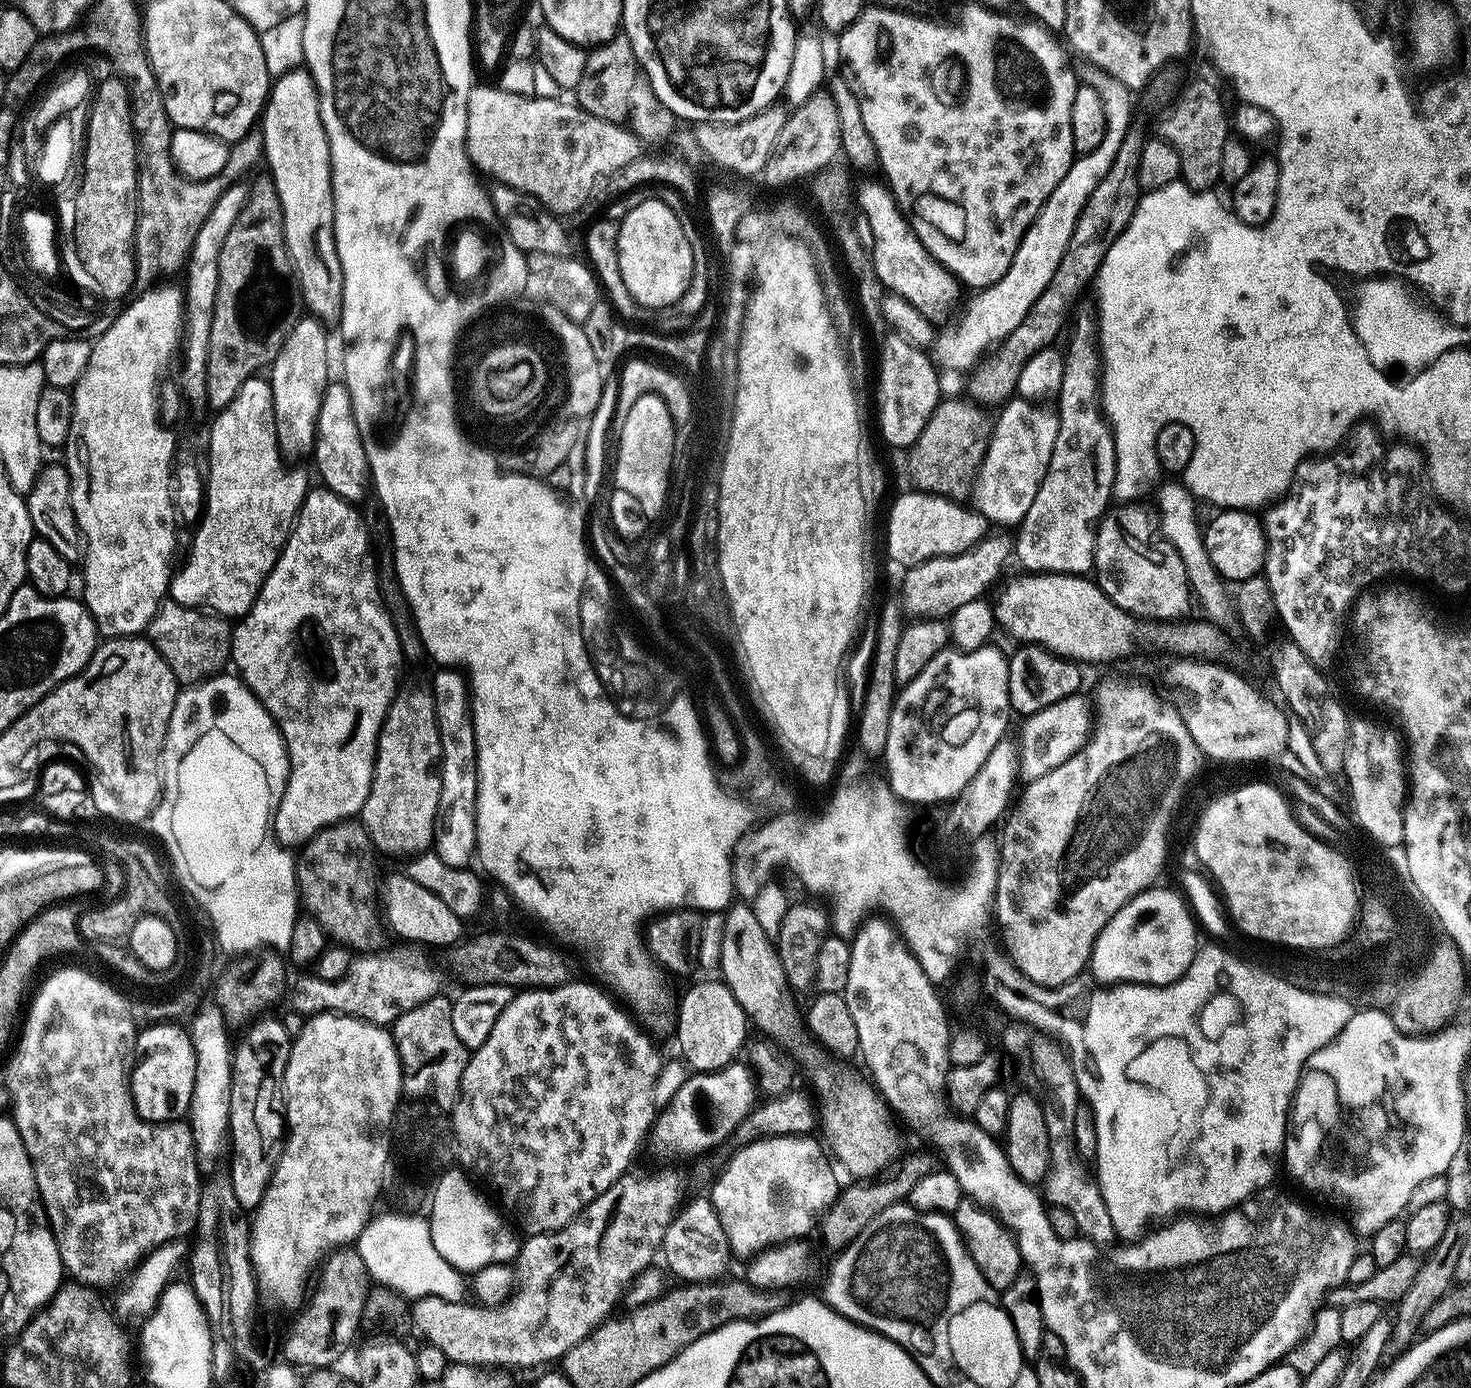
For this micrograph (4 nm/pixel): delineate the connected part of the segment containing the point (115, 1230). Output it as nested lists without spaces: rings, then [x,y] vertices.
[[[60,968],[53,976],[44,980],[40,989],[35,989],[30,1003],[26,1008],[26,1015],[22,1020],[22,1031],[15,1045],[16,1056],[9,1055],[8,1069],[4,1072],[4,1080],[8,1083],[8,1096],[16,1107],[14,1119],[18,1126],[18,1134],[22,1134],[22,1142],[26,1146],[26,1154],[30,1154],[30,1162],[34,1170],[34,1178],[38,1182],[40,1201],[44,1204],[44,1213],[48,1215],[48,1225],[58,1246],[58,1254],[64,1263],[65,1273],[73,1281],[84,1285],[91,1285],[96,1290],[108,1288],[116,1284],[120,1279],[127,1277],[139,1265],[145,1256],[149,1256],[156,1248],[163,1244],[170,1244],[188,1235],[195,1229],[198,1218],[198,1206],[200,1205],[200,1185],[202,1172],[196,1169],[198,1153],[196,1145],[192,1143],[191,1123],[184,1120],[171,1120],[169,1124],[155,1124],[144,1120],[138,1114],[138,1110],[132,1101],[132,1085],[130,1077],[136,1051],[136,1038],[138,1024],[132,1021],[128,1013],[128,1004],[107,984],[80,968]]]

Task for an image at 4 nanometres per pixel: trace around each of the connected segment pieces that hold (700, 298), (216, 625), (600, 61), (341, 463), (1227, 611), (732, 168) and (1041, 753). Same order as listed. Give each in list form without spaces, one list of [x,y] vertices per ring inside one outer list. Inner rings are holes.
[[[596,218],[587,225],[588,233],[584,236],[584,248],[588,251],[586,255],[587,263],[593,272],[601,289],[608,291],[607,299],[610,301],[617,317],[635,322],[640,326],[650,325],[651,331],[663,334],[683,334],[697,323],[696,315],[704,308],[704,303],[708,300],[708,279],[710,272],[703,266],[703,256],[709,252],[708,244],[700,248],[700,272],[692,272],[692,281],[686,290],[686,294],[676,304],[671,304],[668,308],[643,308],[633,300],[630,290],[626,290],[626,282],[622,282],[622,270],[618,266],[618,230],[619,223],[607,218]],[[652,320],[652,324],[650,323]],[[696,320],[696,321],[695,321]]]
[[[168,598],[161,604],[146,634],[155,648],[170,665],[177,683],[191,686],[217,675],[231,659],[231,625],[219,615],[201,609],[184,607]]]
[[[617,34],[612,40],[597,44],[588,52],[586,70],[582,70],[582,82],[578,82],[574,89],[575,103],[582,110],[594,114],[594,118],[624,124],[631,114],[630,94],[637,75],[634,46],[630,46],[630,38]]]
[[[342,382],[329,383],[322,394],[322,410],[318,410],[316,423],[316,447],[314,461],[320,471],[323,487],[338,494],[349,504],[359,505],[370,496],[373,487],[372,471],[366,458],[366,446],[362,434],[358,434],[358,422],[354,418],[354,402],[350,390]]]
[[[1183,483],[1163,484],[1159,485],[1158,491],[1155,493],[1155,496],[1157,495],[1155,507],[1158,509],[1160,517],[1160,528],[1163,529],[1164,536],[1167,537],[1169,542],[1176,547],[1182,562],[1186,566],[1191,595],[1195,599],[1196,596],[1200,599],[1200,604],[1204,607],[1203,615],[1213,624],[1227,625],[1227,620],[1233,619],[1234,604],[1230,599],[1230,592],[1228,594],[1227,590],[1224,589],[1226,587],[1225,581],[1216,573],[1210,562],[1210,554],[1206,554],[1204,533],[1201,525],[1196,525],[1197,501]]]
[[[780,102],[771,104],[766,110],[733,124],[696,124],[696,144],[718,167],[740,176],[759,177],[790,115],[789,109],[782,105]]]
[[[1077,694],[1062,698],[1062,702],[1054,702],[1054,706],[1046,706],[1046,710],[1038,710],[1032,716],[1023,717],[1022,723],[1018,739],[1018,776],[1021,781],[1031,782],[1042,778],[1042,774],[1050,774],[1054,766],[1062,766],[1066,758],[1085,744],[1092,731],[1094,712],[1089,697],[1087,700],[1084,694]]]

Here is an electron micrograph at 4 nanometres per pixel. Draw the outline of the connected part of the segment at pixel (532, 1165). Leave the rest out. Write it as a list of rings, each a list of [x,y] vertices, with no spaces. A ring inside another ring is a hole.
[[[573,982],[557,988],[517,991],[506,1006],[506,1010],[498,1014],[498,1022],[494,1022],[494,1030],[490,1030],[490,1038],[486,1038],[486,1042],[482,1042],[482,1046],[475,1048],[469,1055],[466,1070],[462,1070],[460,1096],[456,1100],[456,1107],[450,1112],[454,1156],[459,1167],[475,1177],[485,1189],[493,1188],[496,1191],[495,1199],[498,1204],[500,1199],[499,1207],[515,1221],[519,1231],[528,1236],[556,1232],[564,1228],[572,1219],[580,1215],[580,1211],[585,1206],[594,1202],[598,1194],[610,1190],[614,1181],[631,1169],[628,1167],[631,1166],[636,1151],[642,1148],[646,1137],[652,1131],[652,1125],[656,1123],[658,1103],[655,1100],[655,1086],[662,1065],[660,1052],[652,1045],[653,1037],[619,1003],[614,1002],[613,997],[603,987],[592,984]]]

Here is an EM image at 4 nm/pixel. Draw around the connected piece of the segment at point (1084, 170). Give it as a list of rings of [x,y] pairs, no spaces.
[[[1084,66],[1084,69],[1079,69],[1078,76],[1083,83],[1098,90],[1098,98],[1102,98],[1106,106],[1106,135],[1088,156],[1076,156],[1073,159],[1070,170],[1066,170],[1066,178],[1062,178],[1062,182],[1054,186],[1054,194],[1046,198],[1038,218],[1026,230],[1014,254],[1014,262],[1010,262],[1010,270],[1006,270],[1006,274],[1002,274],[998,282],[973,295],[976,297],[969,302],[964,321],[958,328],[953,332],[941,331],[937,335],[934,356],[941,365],[944,363],[948,368],[965,370],[975,368],[985,353],[1006,339],[1010,330],[1014,330],[1014,326],[1018,326],[1018,322],[1022,322],[1022,318],[1030,314],[1030,306],[1034,306],[1034,302],[1038,302],[1038,294],[1042,294],[1042,290],[1050,286],[1050,278],[1054,278],[1054,270],[1058,270],[1058,262],[1062,262],[1062,254],[1066,254],[1070,246],[1070,238],[1078,226],[1079,215],[1082,214],[1087,199],[1098,186],[1098,182],[1106,178],[1118,150],[1121,149],[1123,138],[1133,126],[1133,89],[1127,88],[1122,82],[1118,82],[1118,78],[1106,74],[1100,68]]]

